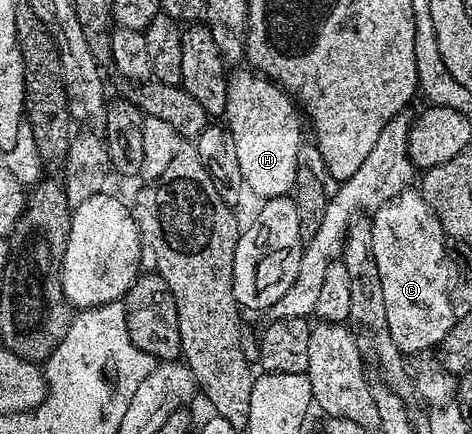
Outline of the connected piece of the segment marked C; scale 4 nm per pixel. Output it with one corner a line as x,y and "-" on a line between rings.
411,188
373,211
370,227
372,228
372,256
376,256
376,268
380,268
380,285
384,288
384,312
388,312
388,328
392,332
392,340
396,340
396,348
400,348
403,355
411,356
410,354
418,354
421,350
430,350
433,346
434,349
441,347
444,336
448,336
456,319
452,312
452,300
448,300
448,288
450,287
450,264
446,256
448,239
440,220
436,220
436,212
432,212
432,208
425,202
417,189

